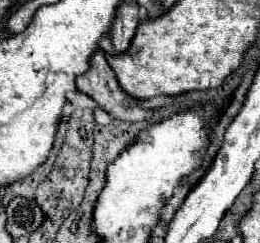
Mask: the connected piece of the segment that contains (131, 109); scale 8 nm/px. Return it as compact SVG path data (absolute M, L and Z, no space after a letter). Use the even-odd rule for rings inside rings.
M97 48L91 56L91 64L83 76L77 80L77 90L91 96L103 110L111 114L111 118L119 120L147 120L151 116L151 110L145 110L139 104L139 100L131 98L119 88L119 82L107 64L107 58L103 56L103 50Z

